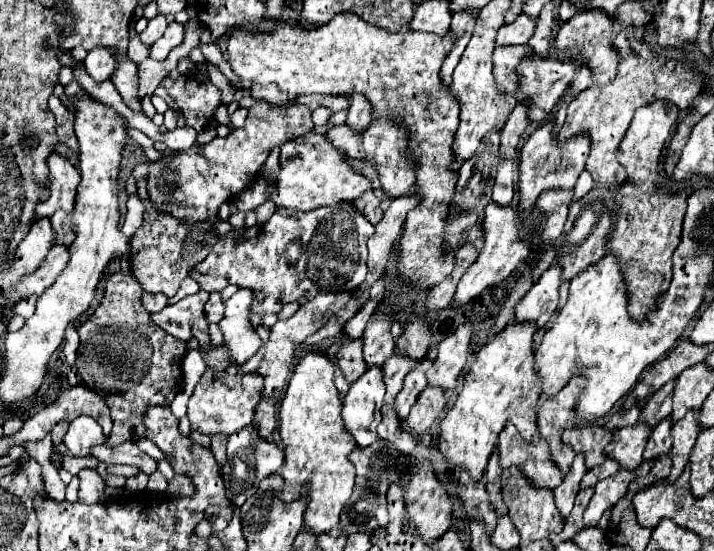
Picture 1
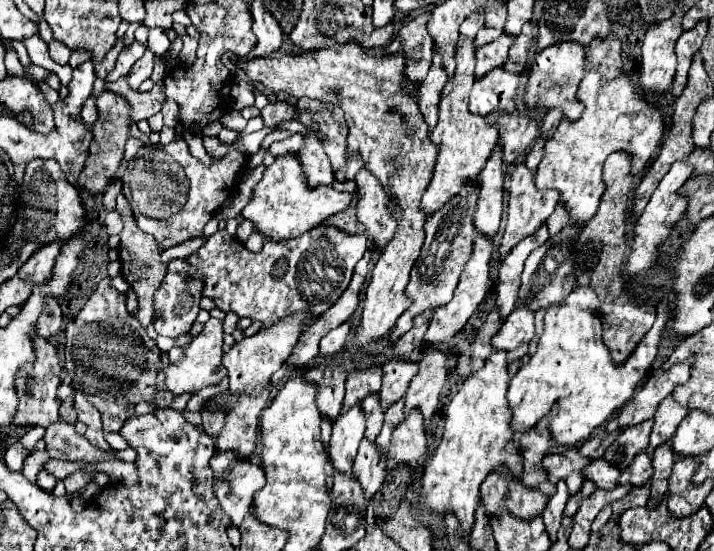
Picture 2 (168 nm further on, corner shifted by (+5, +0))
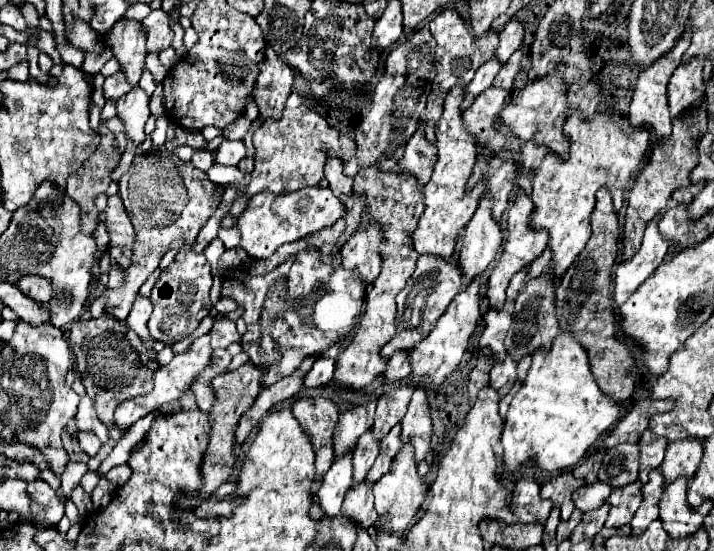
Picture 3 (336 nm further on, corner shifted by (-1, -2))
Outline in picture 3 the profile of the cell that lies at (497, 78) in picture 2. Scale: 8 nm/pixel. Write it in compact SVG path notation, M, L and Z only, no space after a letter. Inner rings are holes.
M488 87L480 93L474 103L464 111L464 123L476 135L478 145L490 145L490 149L512 147L516 149L518 141L512 131L500 131L500 109L504 107L506 95L510 91L502 87Z

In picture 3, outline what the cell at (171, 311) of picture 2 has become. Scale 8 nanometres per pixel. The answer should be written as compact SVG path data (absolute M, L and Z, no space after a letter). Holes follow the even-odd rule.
M180 251L174 259L172 265L168 265L154 289L152 289L152 303L154 303L154 311L152 317L148 321L148 329L150 335L156 341L162 343L176 343L184 337L188 337L198 323L210 313L210 287L212 287L212 269L210 263L206 261L206 257L202 253L194 253L194 251Z

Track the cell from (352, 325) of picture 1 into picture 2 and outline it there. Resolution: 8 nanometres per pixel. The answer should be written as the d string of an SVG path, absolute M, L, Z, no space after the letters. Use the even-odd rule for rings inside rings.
M342 323L340 327L332 329L332 331L320 341L320 355L322 355L322 357L328 357L328 355L338 353L338 351L344 347L344 343L346 343L348 333L350 333L350 323Z

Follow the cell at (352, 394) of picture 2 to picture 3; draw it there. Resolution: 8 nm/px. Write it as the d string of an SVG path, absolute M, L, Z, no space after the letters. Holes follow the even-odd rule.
M368 401L366 405L344 409L340 413L340 421L336 425L336 435L334 435L336 457L344 455L344 451L354 449L358 437L372 427L374 409L376 409L376 401Z

